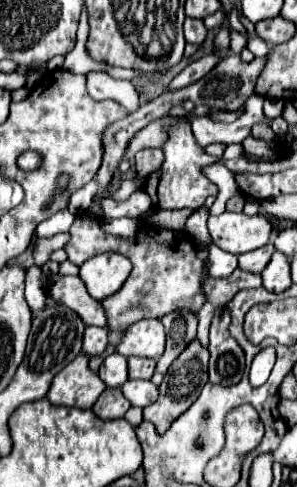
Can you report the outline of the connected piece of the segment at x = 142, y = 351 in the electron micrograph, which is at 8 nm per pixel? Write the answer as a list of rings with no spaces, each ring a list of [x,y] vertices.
[[[141,319],[133,323],[121,343],[117,345],[117,353],[123,357],[151,357],[159,359],[165,349],[165,329],[159,319]]]

